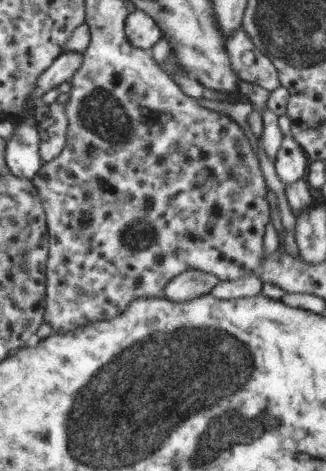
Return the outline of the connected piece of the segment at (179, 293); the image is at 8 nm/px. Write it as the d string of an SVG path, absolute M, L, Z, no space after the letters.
M191 269L168 283L165 298L172 302L188 302L188 300L210 293L219 282L220 278L212 276L210 272Z

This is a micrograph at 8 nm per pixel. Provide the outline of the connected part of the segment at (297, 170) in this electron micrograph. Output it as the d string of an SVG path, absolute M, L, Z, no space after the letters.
M291 135L283 136L281 147L275 160L278 178L285 186L294 184L298 179L305 179L308 159L303 148Z

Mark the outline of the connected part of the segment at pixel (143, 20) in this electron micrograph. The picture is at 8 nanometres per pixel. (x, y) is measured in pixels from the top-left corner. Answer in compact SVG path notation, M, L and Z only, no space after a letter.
M136 9L128 15L127 36L132 46L149 51L163 37L163 32L152 17Z

